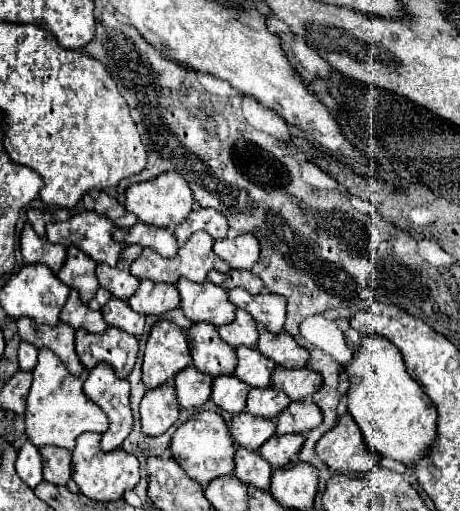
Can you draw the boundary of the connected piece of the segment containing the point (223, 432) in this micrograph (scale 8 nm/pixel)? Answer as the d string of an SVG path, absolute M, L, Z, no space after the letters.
M197 411L189 421L185 421L171 439L171 451L173 451L173 457L185 469L185 473L197 479L203 487L207 487L209 481L213 481L215 477L229 475L235 467L233 463L235 447L233 447L229 427L223 421L223 417L215 411Z

